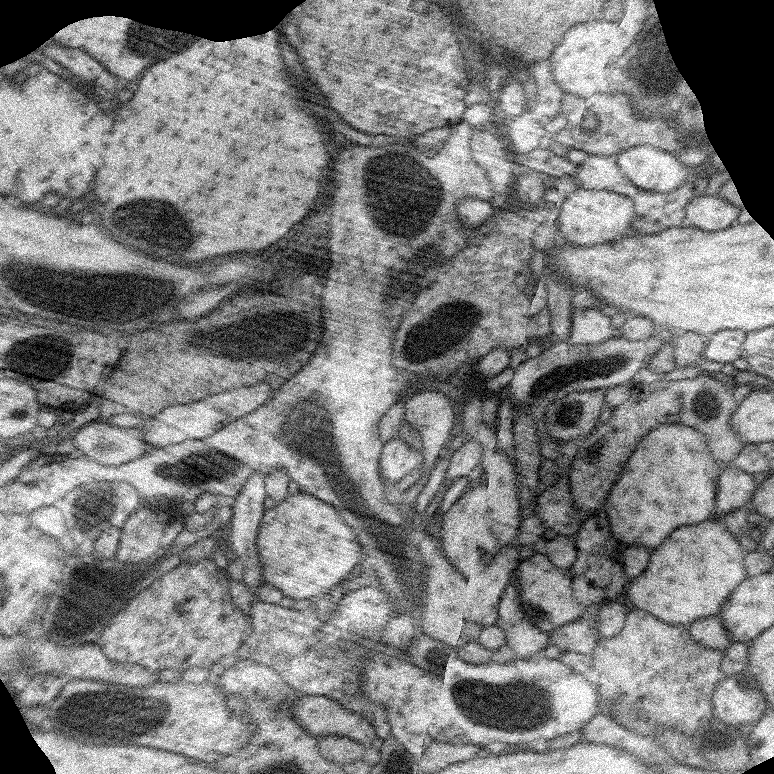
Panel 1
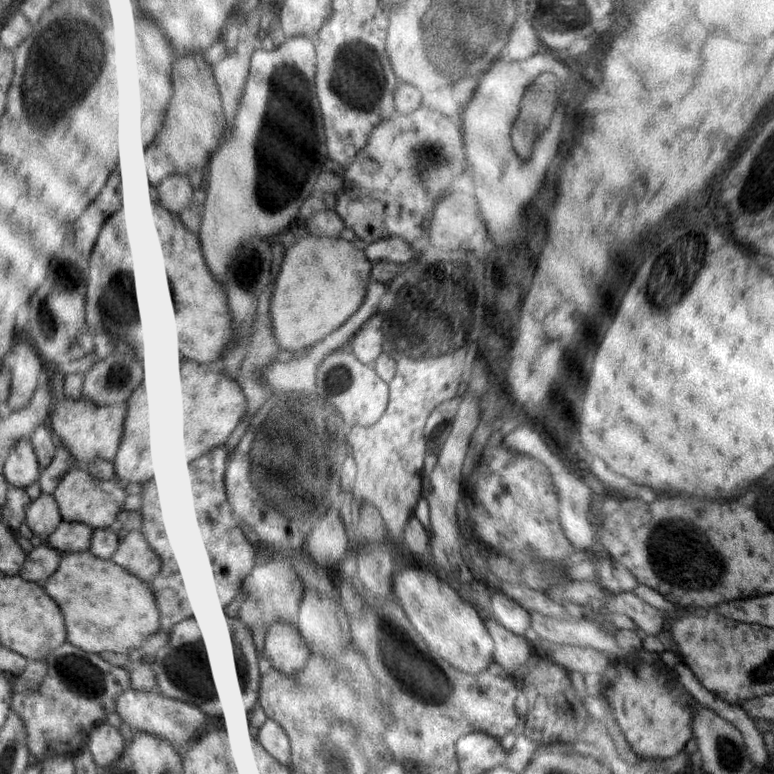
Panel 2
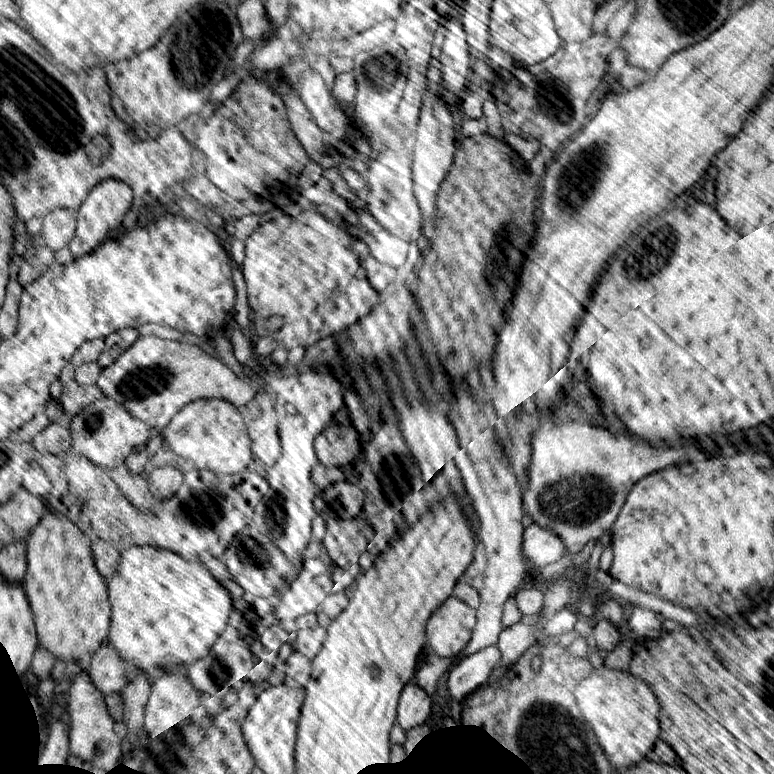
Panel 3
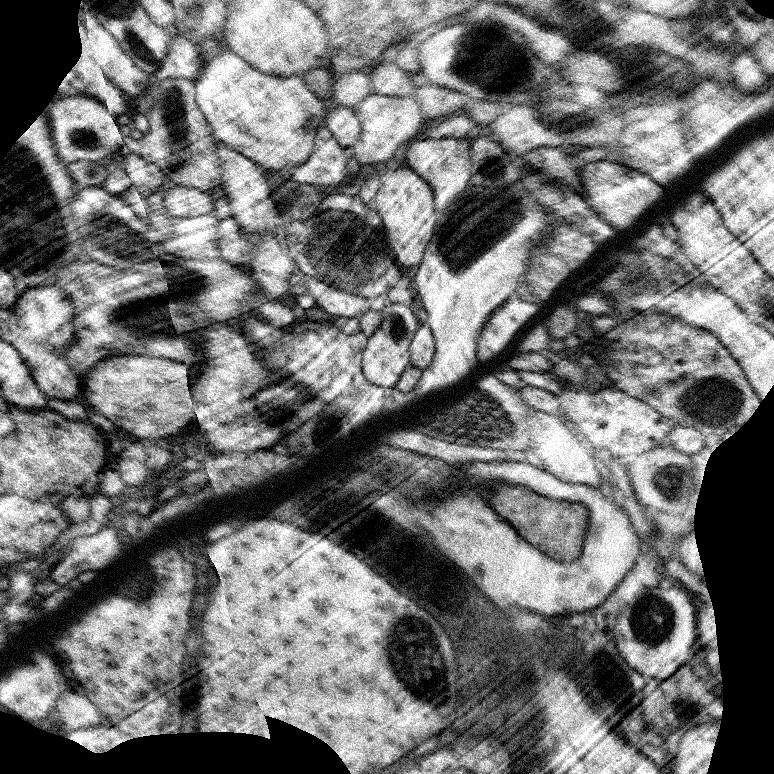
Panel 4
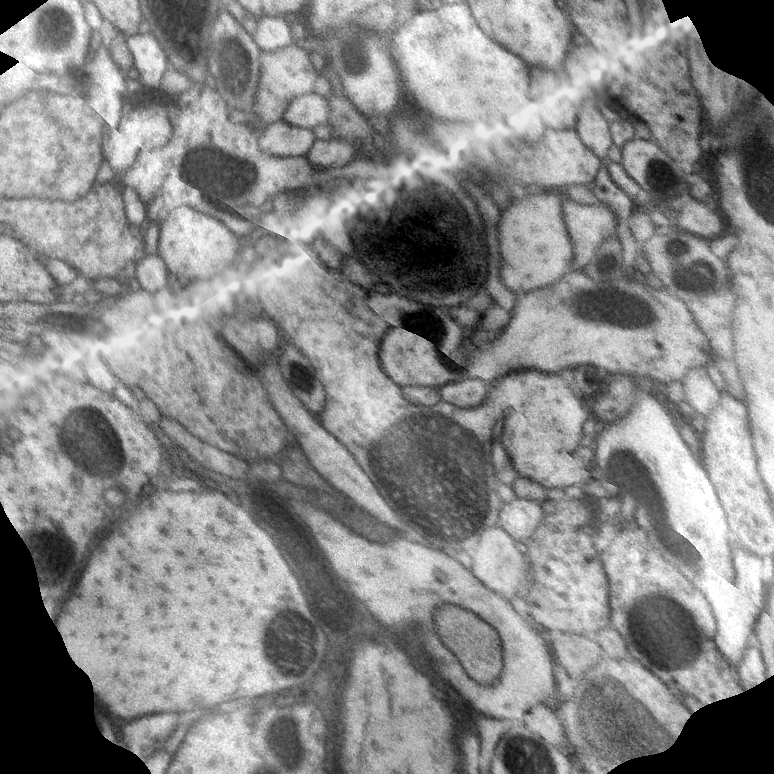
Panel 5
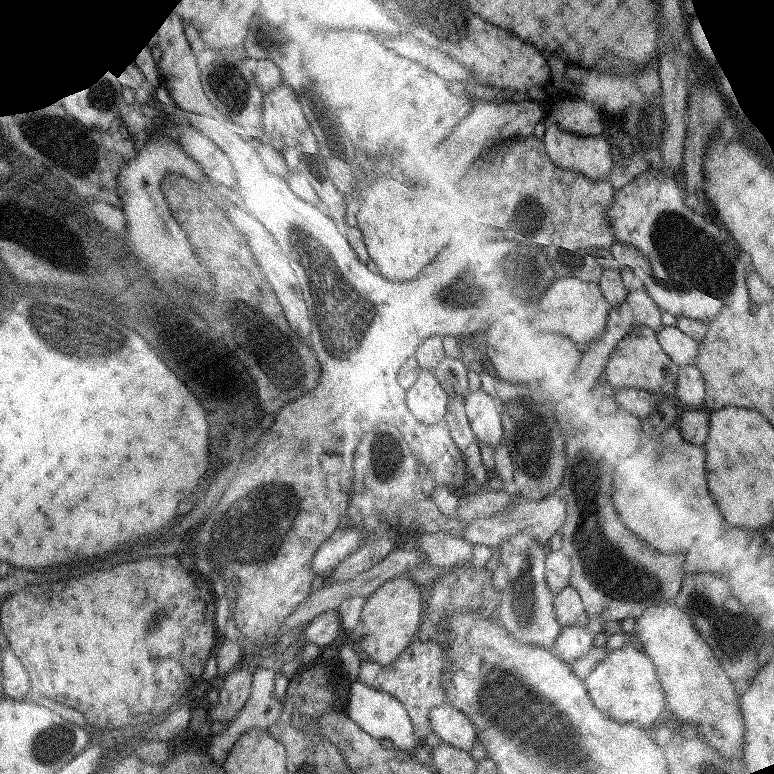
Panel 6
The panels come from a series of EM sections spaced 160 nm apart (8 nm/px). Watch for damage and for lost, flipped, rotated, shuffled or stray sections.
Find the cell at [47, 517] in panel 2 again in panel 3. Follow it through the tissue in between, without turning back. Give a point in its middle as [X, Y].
[55, 439]

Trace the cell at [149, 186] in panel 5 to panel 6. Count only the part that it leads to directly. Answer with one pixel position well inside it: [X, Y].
[413, 677]

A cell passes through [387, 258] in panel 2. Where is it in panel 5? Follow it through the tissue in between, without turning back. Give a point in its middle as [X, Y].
[518, 516]

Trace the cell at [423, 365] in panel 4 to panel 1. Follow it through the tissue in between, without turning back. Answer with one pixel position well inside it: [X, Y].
[397, 458]

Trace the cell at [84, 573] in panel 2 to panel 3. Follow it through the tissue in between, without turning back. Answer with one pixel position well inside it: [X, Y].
[167, 612]

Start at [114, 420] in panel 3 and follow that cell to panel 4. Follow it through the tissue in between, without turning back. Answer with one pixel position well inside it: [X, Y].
[384, 123]

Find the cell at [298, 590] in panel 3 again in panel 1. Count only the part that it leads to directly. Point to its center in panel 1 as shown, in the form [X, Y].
[590, 324]

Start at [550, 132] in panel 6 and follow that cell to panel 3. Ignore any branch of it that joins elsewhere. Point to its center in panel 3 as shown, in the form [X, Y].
[109, 204]

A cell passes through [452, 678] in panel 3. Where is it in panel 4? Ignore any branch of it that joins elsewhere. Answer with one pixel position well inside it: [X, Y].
[3, 367]

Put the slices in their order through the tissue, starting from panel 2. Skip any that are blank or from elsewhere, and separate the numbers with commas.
2, 5, 4, 6, 1, 3

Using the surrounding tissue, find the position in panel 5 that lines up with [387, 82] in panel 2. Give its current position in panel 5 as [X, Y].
[626, 639]

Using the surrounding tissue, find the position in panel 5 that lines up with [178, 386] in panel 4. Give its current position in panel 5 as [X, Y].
[211, 247]

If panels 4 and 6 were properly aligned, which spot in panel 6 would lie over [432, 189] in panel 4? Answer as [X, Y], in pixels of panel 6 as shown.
[565, 324]

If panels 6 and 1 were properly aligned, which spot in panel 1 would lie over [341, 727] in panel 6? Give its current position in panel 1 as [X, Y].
[642, 121]

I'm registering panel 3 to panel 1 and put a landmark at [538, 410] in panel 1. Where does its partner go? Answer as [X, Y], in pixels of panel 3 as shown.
[264, 515]

